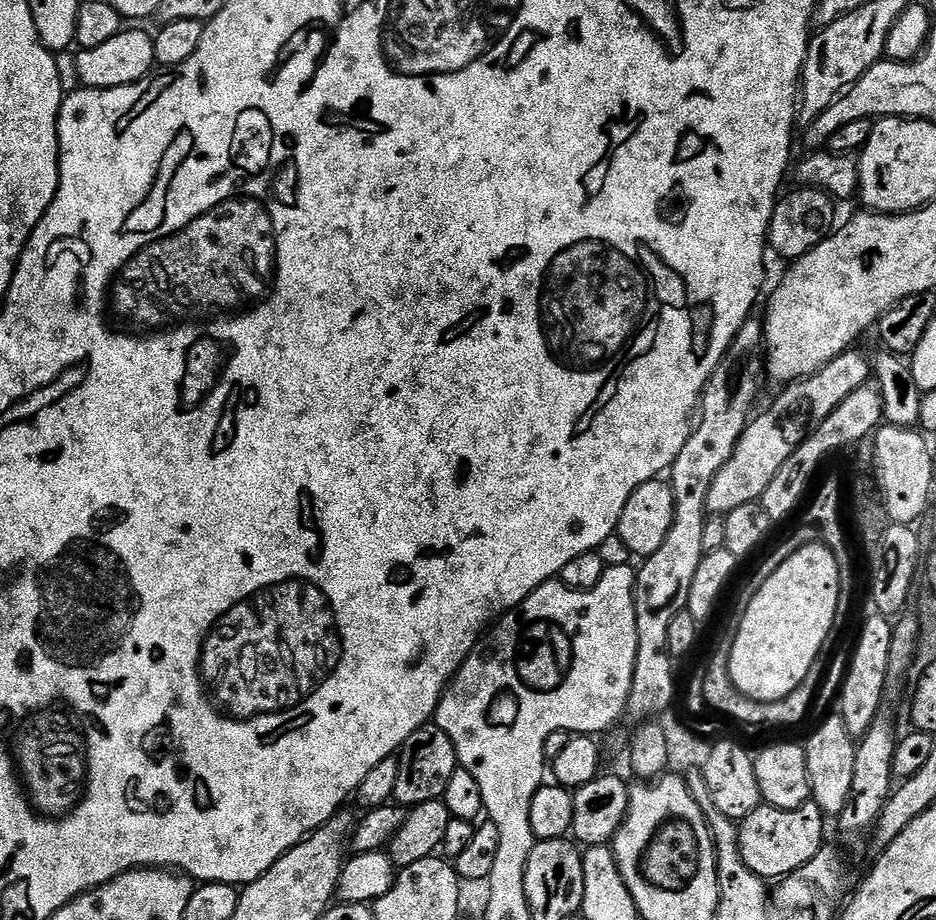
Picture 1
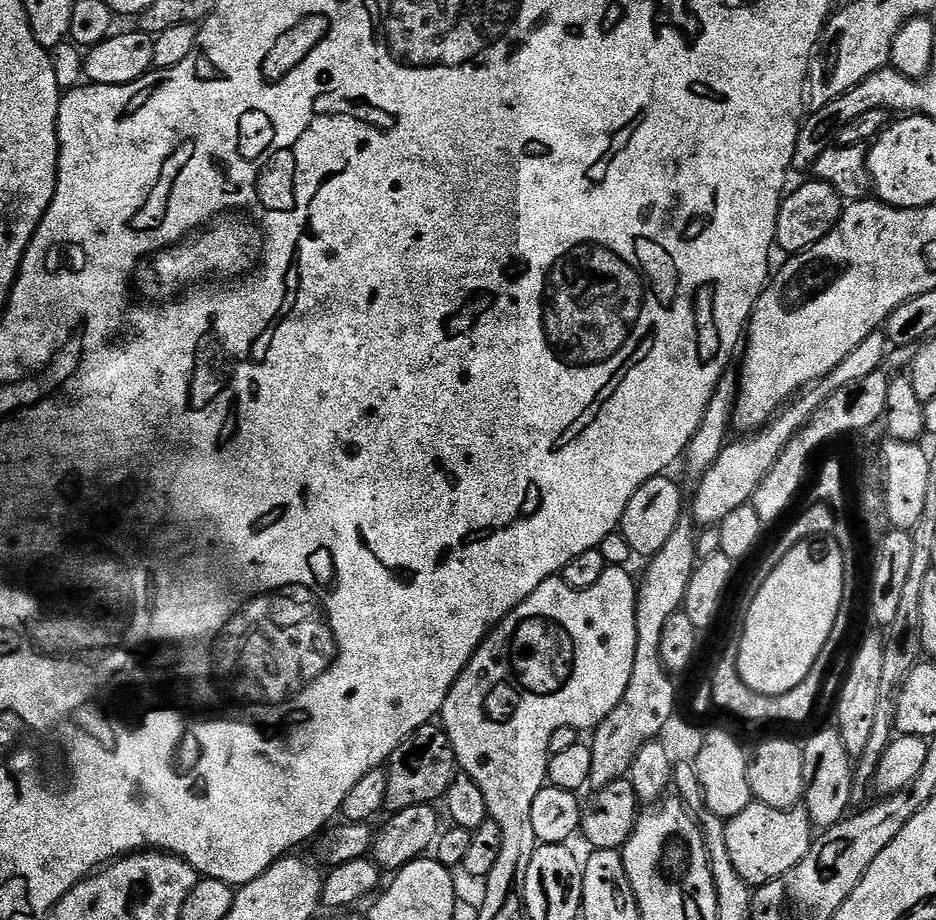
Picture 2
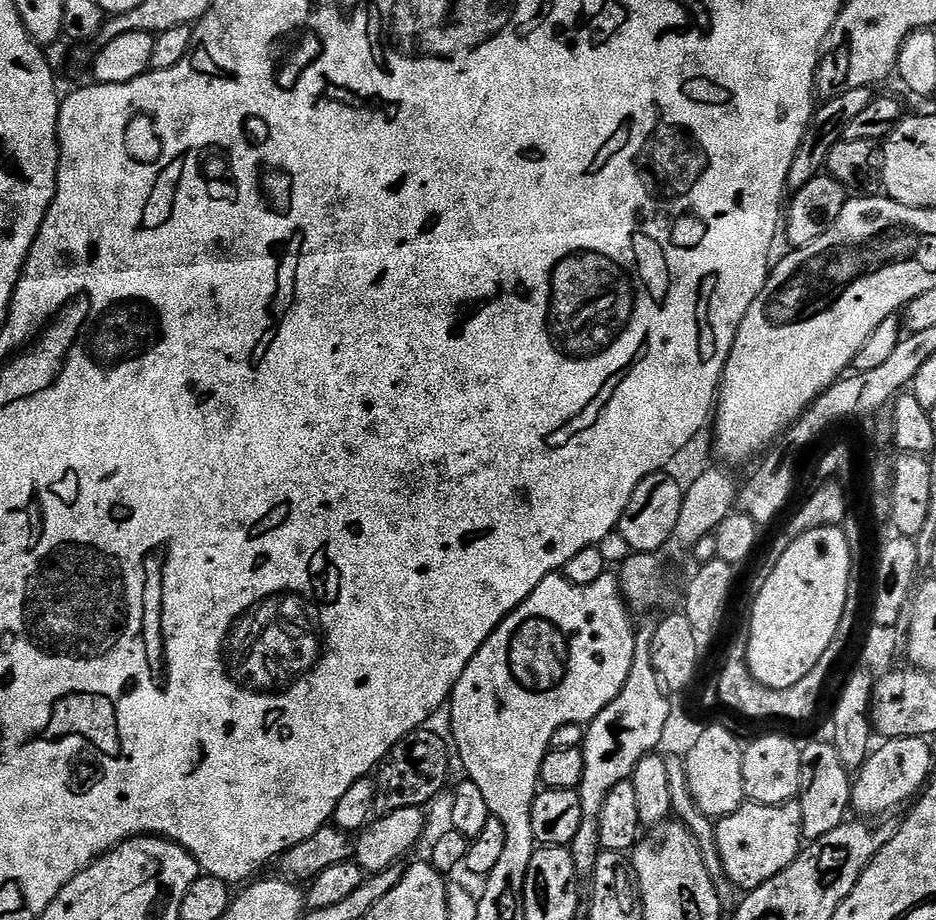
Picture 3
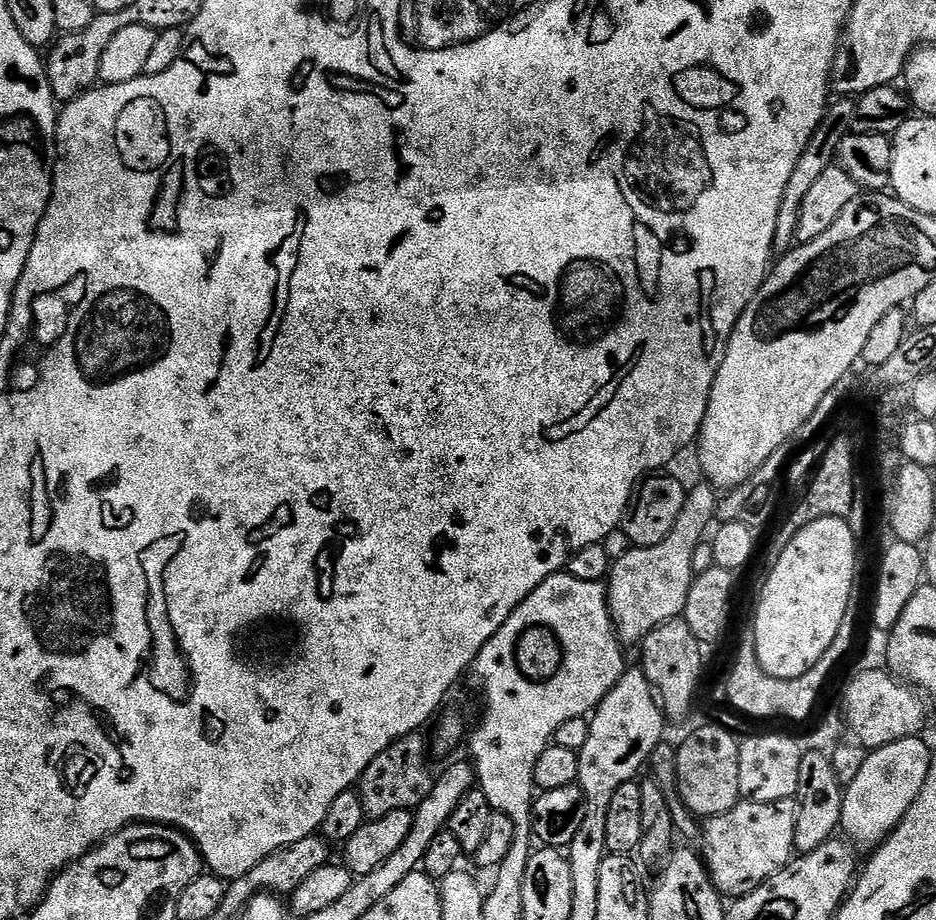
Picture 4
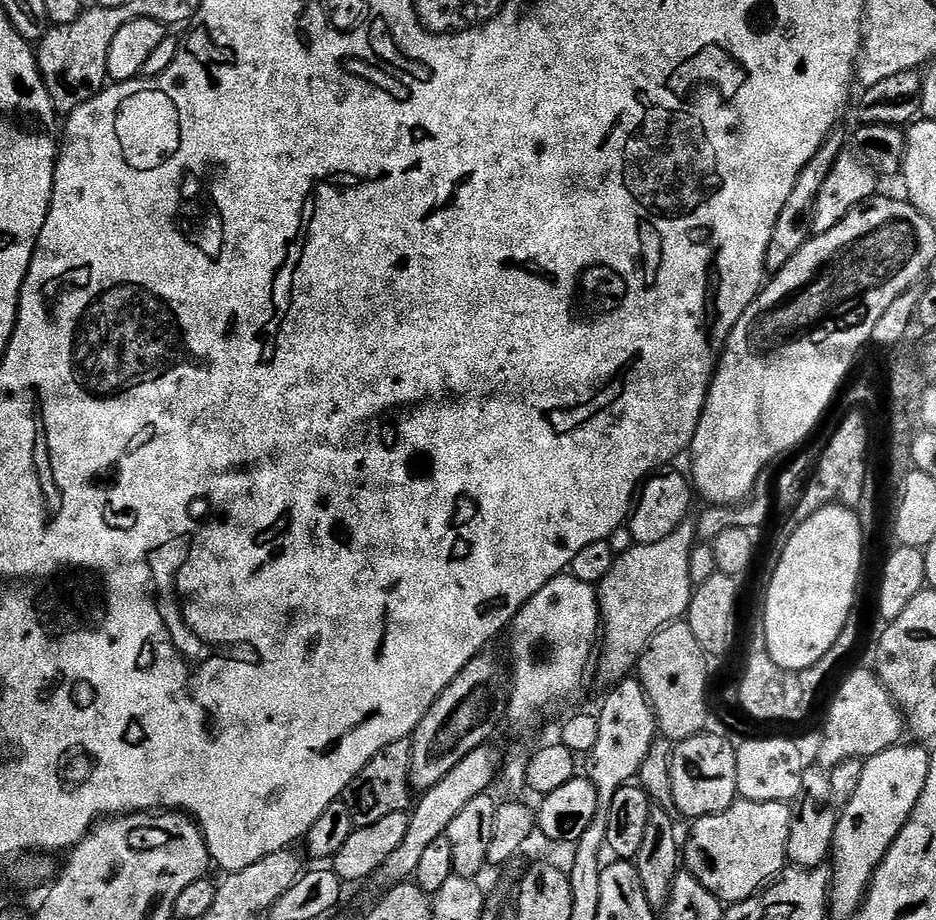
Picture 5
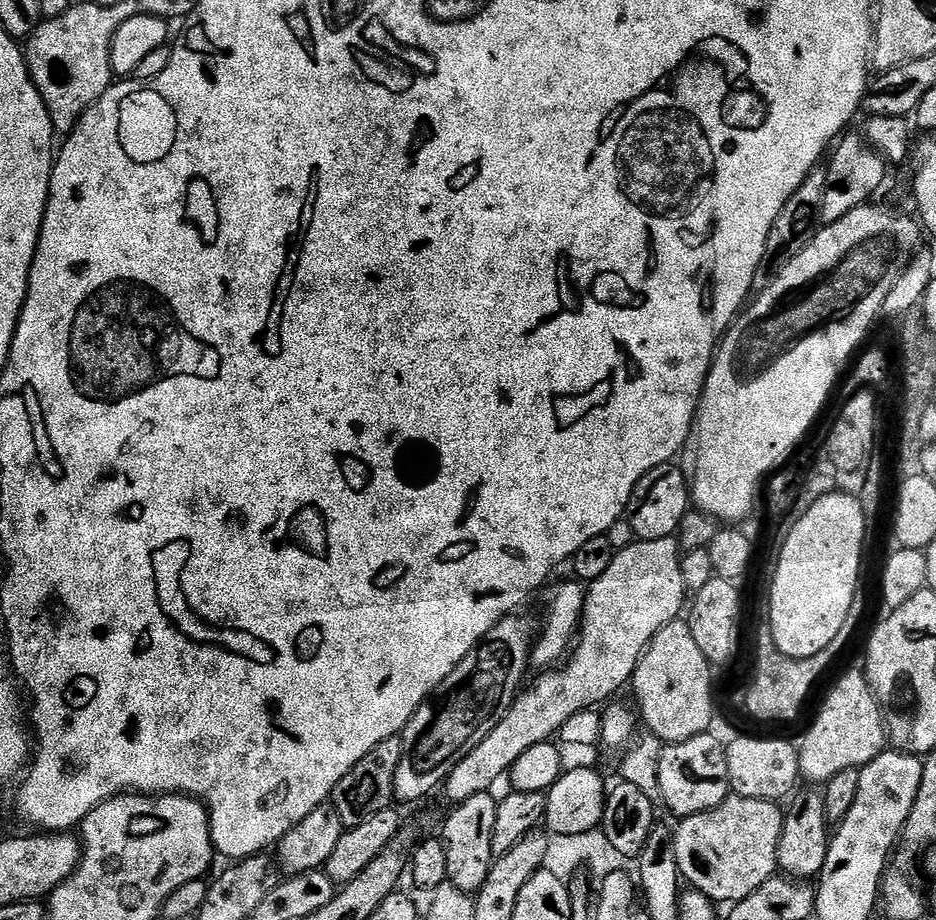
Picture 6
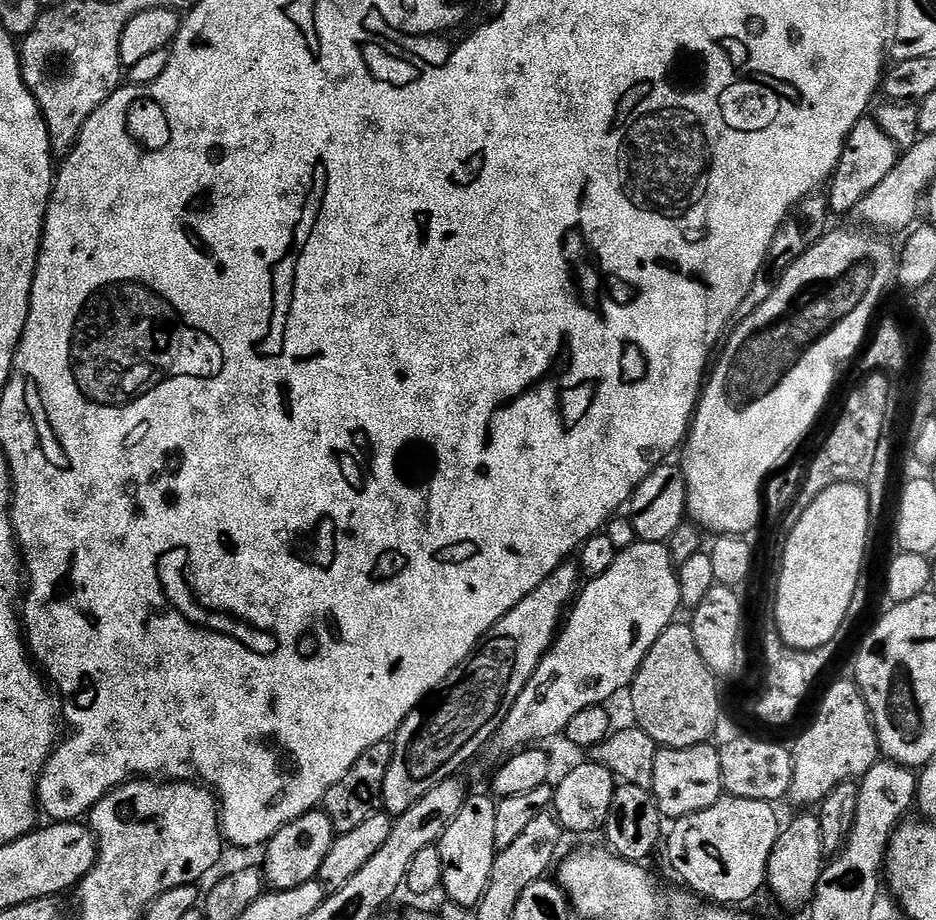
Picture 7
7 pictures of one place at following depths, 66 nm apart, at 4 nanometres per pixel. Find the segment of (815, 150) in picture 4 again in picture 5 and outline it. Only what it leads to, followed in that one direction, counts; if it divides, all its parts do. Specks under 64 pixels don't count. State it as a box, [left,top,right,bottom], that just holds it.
[764,130,846,274]

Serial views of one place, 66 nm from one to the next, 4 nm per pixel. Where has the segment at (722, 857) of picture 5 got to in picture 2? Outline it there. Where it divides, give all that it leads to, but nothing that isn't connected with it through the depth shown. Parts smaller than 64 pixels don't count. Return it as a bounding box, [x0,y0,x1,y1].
[724,802,814,886]

